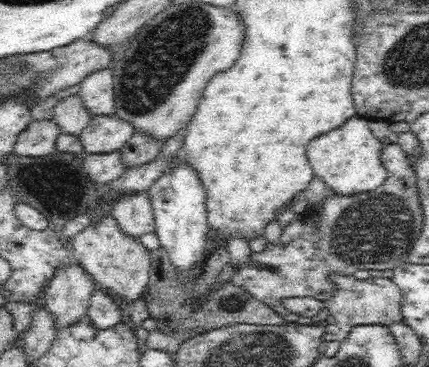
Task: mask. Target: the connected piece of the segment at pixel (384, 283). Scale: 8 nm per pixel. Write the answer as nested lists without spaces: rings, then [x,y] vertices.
[[[350,272],[348,276],[332,273],[329,274],[329,279],[334,283],[335,291],[326,300],[326,308],[330,311],[330,316],[324,322],[326,332],[322,340],[343,341],[355,326],[367,324],[388,326],[390,323],[403,320],[400,306],[402,293],[391,278],[370,276],[365,280],[358,280]]]

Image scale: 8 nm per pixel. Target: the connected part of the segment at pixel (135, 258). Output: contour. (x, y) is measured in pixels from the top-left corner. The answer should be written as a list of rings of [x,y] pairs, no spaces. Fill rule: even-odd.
[[[108,209],[100,220],[86,226],[82,232],[74,236],[71,243],[72,256],[88,274],[92,275],[96,284],[100,283],[102,288],[112,290],[130,304],[143,296],[149,280],[150,250],[139,240],[122,233]]]

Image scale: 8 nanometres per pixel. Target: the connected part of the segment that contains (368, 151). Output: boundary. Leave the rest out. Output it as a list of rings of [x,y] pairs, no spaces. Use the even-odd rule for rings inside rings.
[[[356,116],[350,118],[340,129],[310,140],[307,154],[310,167],[336,194],[350,196],[368,192],[378,188],[386,180],[386,168],[381,162],[384,143],[374,137],[369,122],[364,117]]]

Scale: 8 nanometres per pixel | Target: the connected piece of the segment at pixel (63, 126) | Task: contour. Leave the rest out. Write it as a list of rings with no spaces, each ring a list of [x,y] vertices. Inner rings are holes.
[[[78,94],[60,99],[53,108],[52,120],[56,122],[62,134],[79,136],[89,126],[91,118]]]

